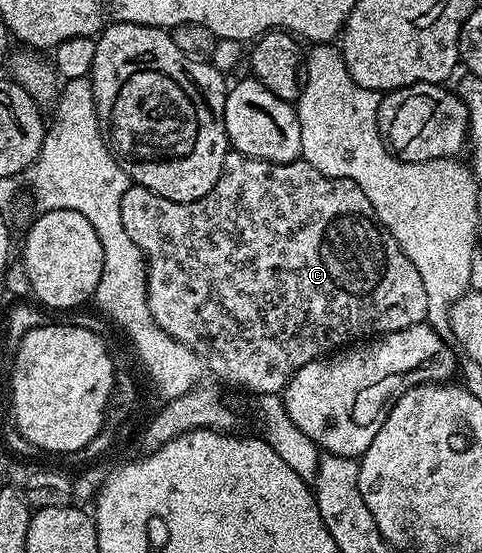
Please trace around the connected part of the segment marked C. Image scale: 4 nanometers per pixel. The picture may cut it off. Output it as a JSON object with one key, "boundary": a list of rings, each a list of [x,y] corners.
{"boundary":[[[229,151],[225,155],[223,170],[213,191],[189,203],[165,199],[145,187],[131,183],[121,196],[121,222],[126,234],[143,253],[146,261],[148,307],[156,323],[173,339],[179,340],[195,352],[210,372],[212,369],[221,380],[228,381],[231,385],[240,385],[241,388],[255,393],[254,395],[282,394],[291,376],[301,371],[305,363],[318,361],[320,357],[340,347],[347,347],[364,339],[375,339],[384,333],[422,325],[427,320],[429,299],[425,295],[425,283],[421,283],[417,267],[409,263],[397,239],[393,239],[381,219],[377,219],[373,203],[365,199],[365,191],[361,191],[361,187],[357,187],[357,183],[349,179],[326,177],[324,173],[317,171],[317,167],[302,159],[277,163],[246,157],[238,151]]]}

